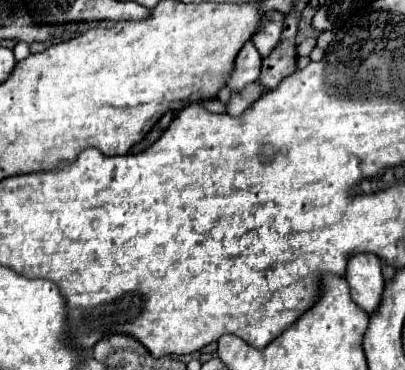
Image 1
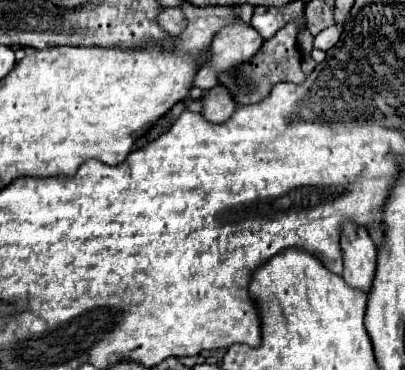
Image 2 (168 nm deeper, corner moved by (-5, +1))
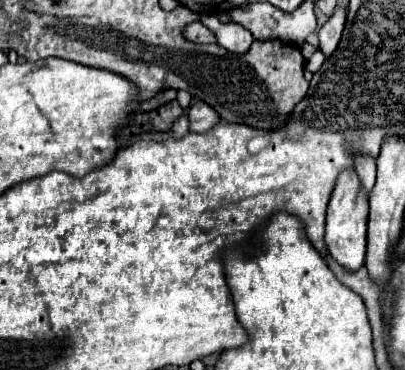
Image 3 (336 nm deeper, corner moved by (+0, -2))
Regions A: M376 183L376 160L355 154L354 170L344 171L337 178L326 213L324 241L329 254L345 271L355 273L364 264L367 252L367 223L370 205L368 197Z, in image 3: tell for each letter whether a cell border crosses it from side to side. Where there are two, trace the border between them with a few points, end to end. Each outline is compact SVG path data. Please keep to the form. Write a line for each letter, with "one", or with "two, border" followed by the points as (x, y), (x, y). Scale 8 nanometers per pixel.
A: two, border (354, 169), (364, 195), (367, 198)

